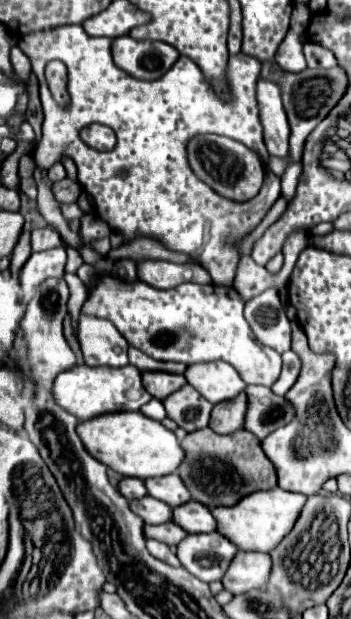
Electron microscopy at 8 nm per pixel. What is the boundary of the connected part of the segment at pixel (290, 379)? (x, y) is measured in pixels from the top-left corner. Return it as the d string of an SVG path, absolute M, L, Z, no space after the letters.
M286 351L286 353L282 355L282 361L284 361L284 365L282 365L282 375L280 375L280 379L272 385L272 391L274 391L276 395L280 395L280 397L294 385L294 381L298 379L298 373L300 373L300 359L298 359L298 355L296 355L294 351Z

